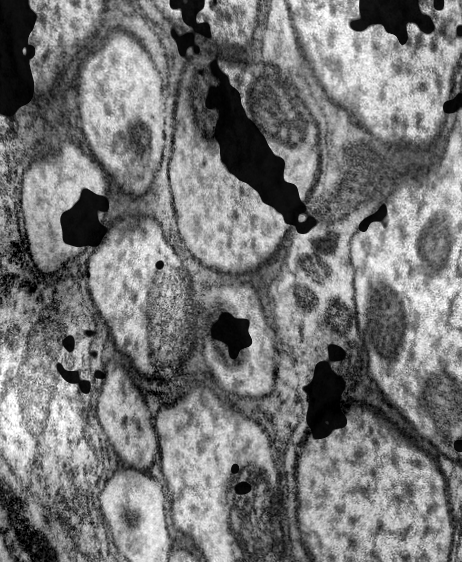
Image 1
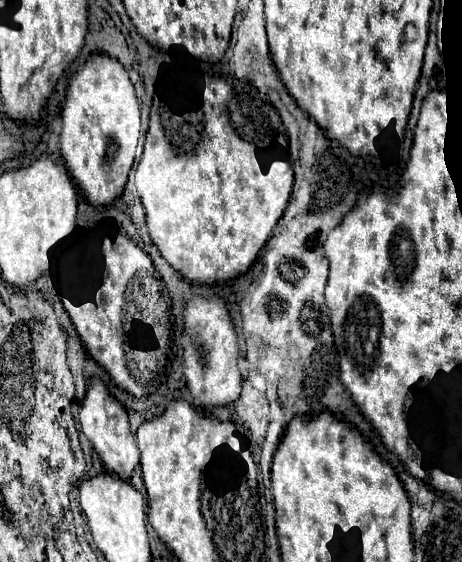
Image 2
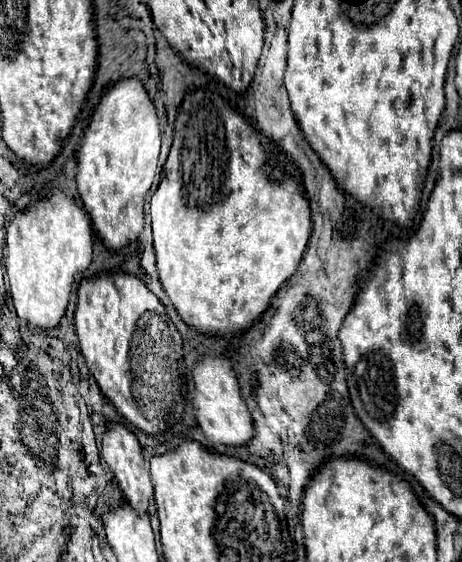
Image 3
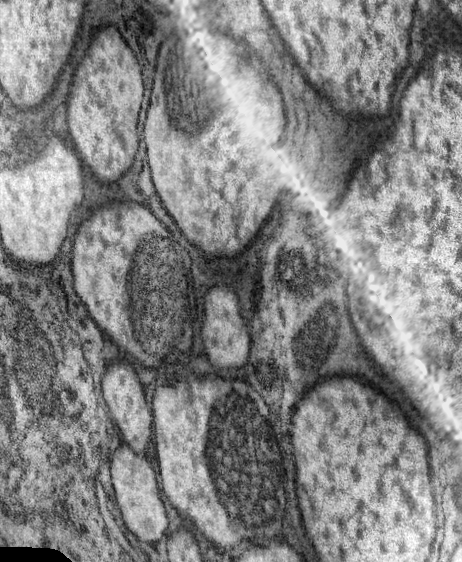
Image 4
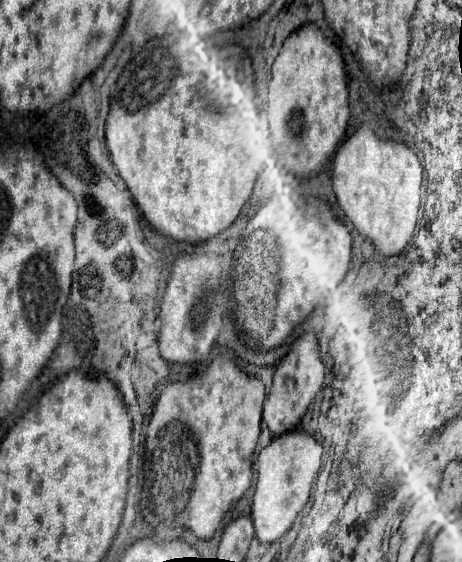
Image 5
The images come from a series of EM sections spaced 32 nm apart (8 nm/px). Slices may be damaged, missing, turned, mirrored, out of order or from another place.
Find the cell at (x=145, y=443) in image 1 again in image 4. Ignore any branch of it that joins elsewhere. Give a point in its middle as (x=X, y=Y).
(x=124, y=396)

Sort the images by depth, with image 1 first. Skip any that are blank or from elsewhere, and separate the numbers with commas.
1, 5, 2, 3, 4

